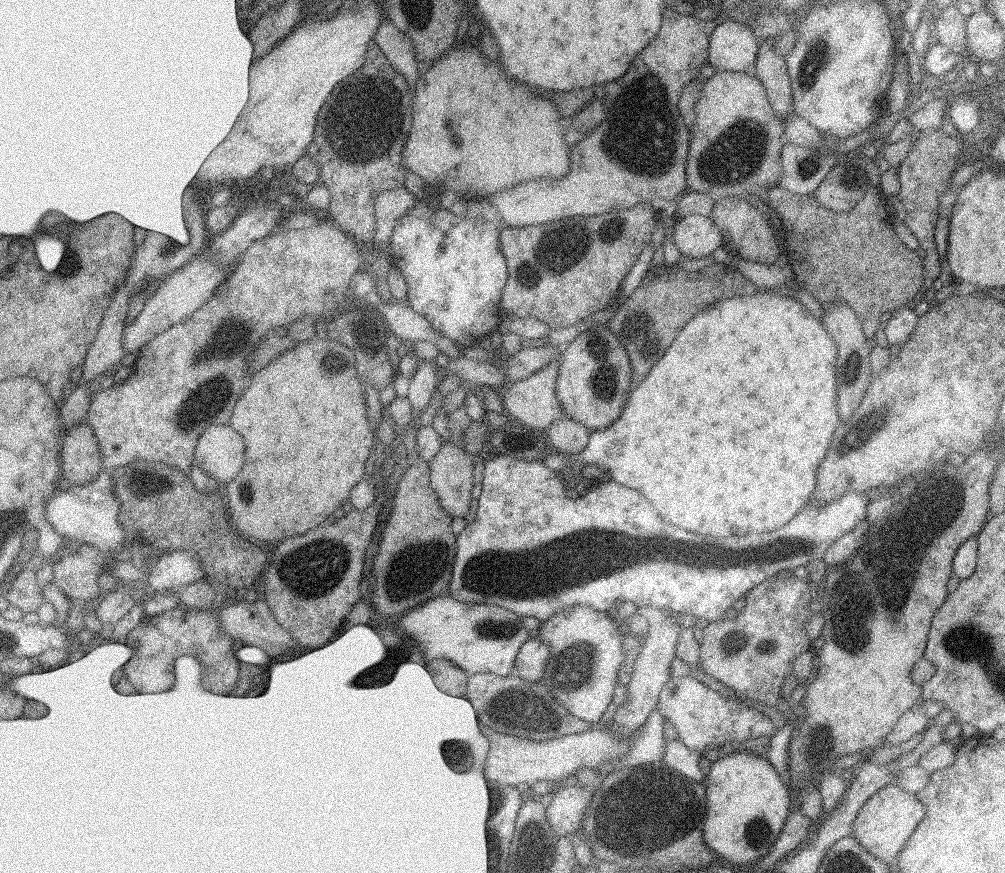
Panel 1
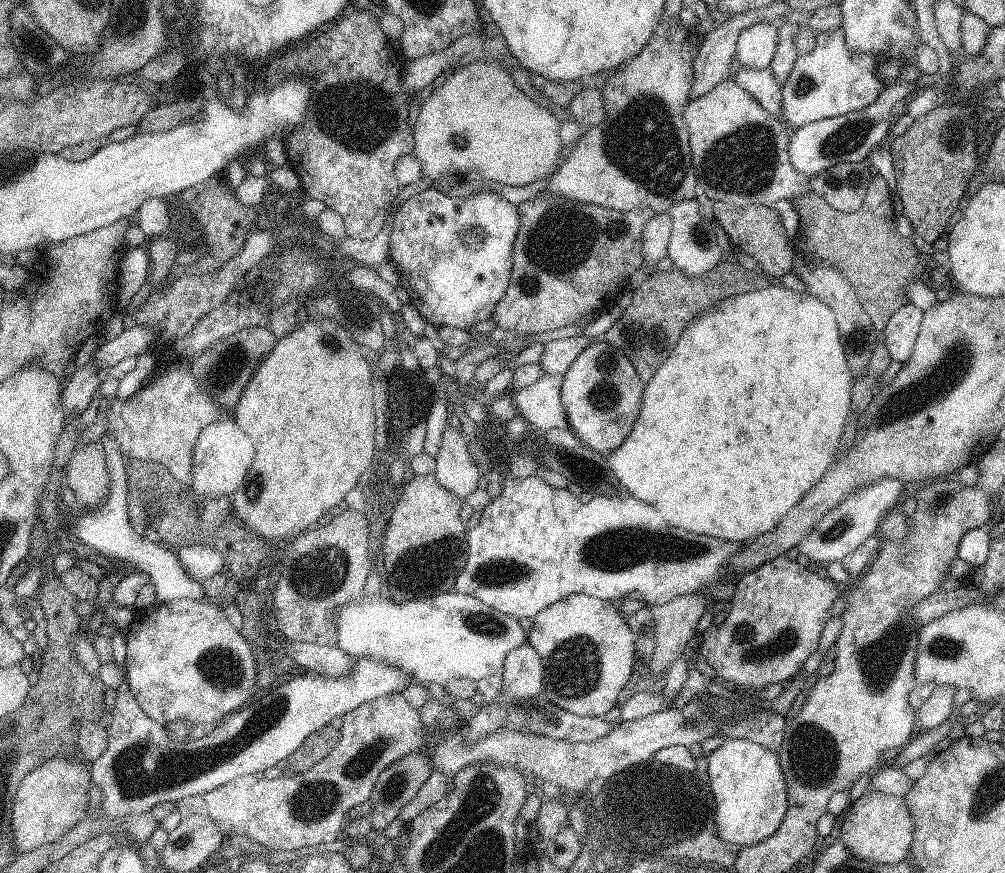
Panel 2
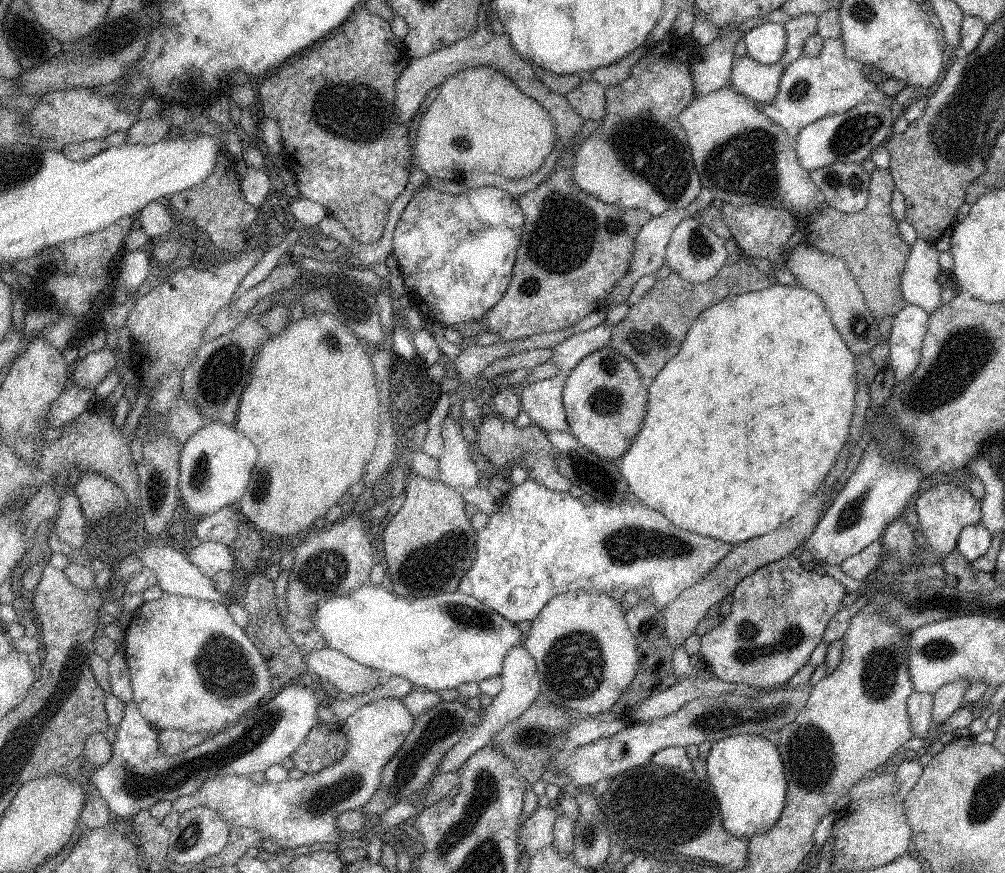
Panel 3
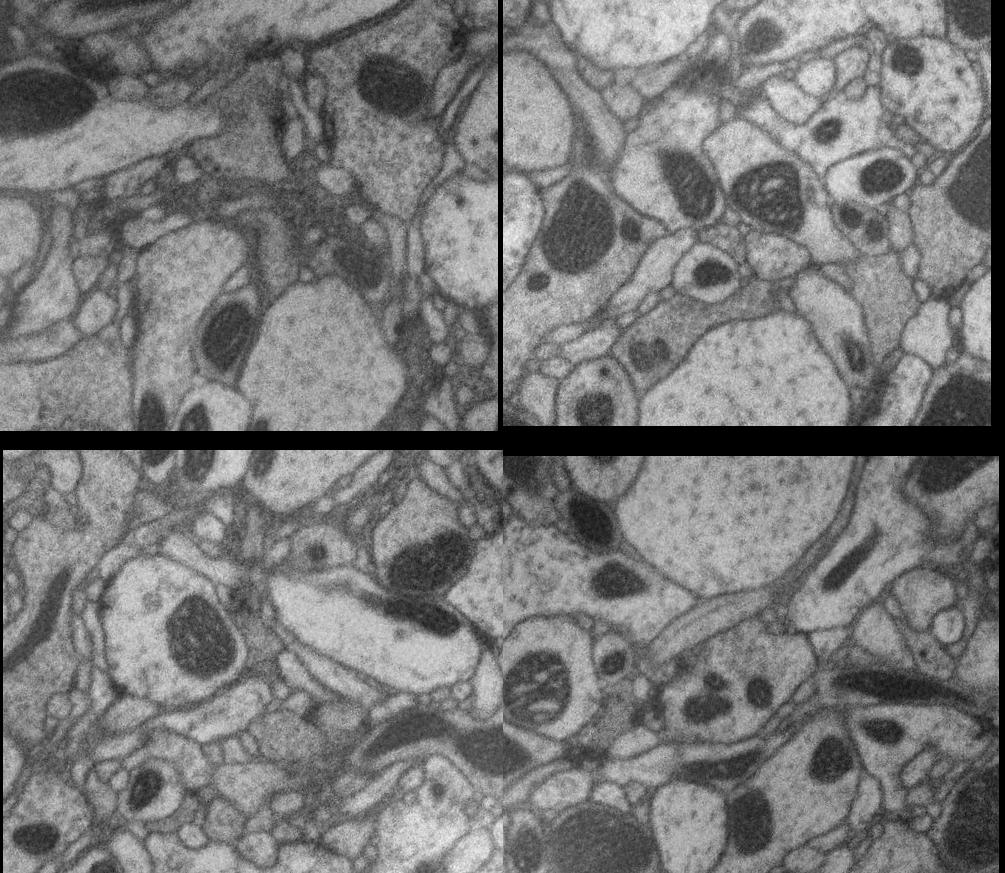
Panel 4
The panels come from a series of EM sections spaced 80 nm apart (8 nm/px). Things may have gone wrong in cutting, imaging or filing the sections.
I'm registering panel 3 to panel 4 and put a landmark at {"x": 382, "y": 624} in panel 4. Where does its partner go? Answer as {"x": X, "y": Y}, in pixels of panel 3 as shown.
{"x": 407, "y": 627}

